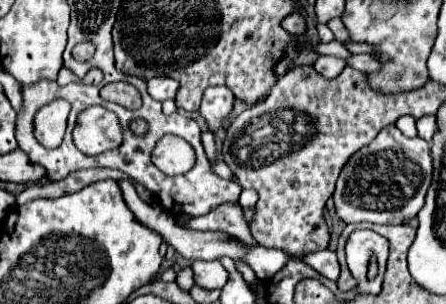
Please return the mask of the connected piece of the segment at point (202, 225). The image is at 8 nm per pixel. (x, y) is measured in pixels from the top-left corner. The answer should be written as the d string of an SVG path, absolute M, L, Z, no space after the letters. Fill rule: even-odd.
M222 203L216 209L212 209L210 213L202 215L202 217L194 217L188 219L186 223L182 223L180 219L176 221L178 225L186 227L186 229L194 229L194 231L204 231L204 229L216 229L216 231L230 231L232 235L238 237L240 241L244 241L248 245L257 245L256 241L250 235L248 223L244 219L244 211L242 207L238 207L238 203Z

